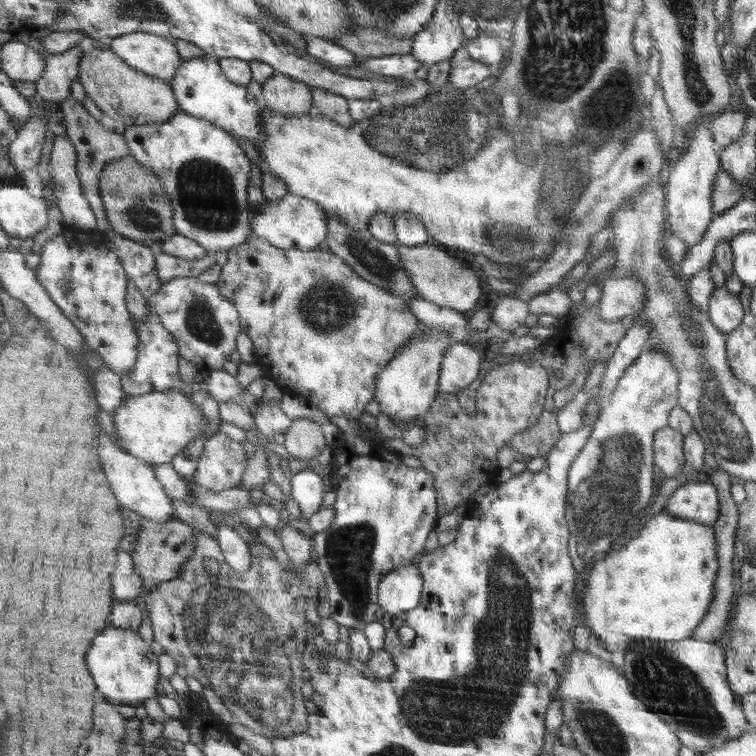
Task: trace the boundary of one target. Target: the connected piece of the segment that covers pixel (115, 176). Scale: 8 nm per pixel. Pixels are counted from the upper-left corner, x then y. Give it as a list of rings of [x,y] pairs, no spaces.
[[[134,156],[114,160],[101,178],[101,193],[108,216],[120,233],[146,246],[158,246],[166,238],[179,234],[175,205],[163,180]]]

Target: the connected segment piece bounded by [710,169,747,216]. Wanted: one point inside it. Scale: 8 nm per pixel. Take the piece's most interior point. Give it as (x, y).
(726, 192)

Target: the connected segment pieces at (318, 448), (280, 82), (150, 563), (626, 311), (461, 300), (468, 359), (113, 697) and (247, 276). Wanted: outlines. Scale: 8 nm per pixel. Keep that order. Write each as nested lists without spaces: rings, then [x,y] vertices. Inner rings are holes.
[[[308,419],[293,420],[280,441],[287,448],[288,456],[307,461],[317,456],[326,447],[321,426]]]
[[[276,72],[266,83],[262,83],[263,102],[267,108],[292,114],[308,114],[312,108],[310,88],[304,82],[296,82],[284,73]]]
[[[142,517],[141,522],[140,536],[133,557],[137,565],[136,571],[146,581],[144,590],[148,594],[159,584],[174,580],[182,574],[182,569],[196,550],[196,530],[180,518],[172,518],[168,522],[154,522],[150,518]]]
[[[636,276],[611,279],[601,285],[599,318],[602,323],[616,323],[625,317],[633,317],[642,309],[644,288]]]
[[[428,242],[416,246],[398,245],[400,263],[408,271],[415,288],[425,300],[437,306],[452,308],[465,314],[474,309],[482,296],[482,280],[476,271],[458,263],[454,252],[449,251],[435,243]]]
[[[455,342],[448,350],[440,372],[440,392],[458,394],[464,390],[478,378],[482,362],[474,346]]]
[[[110,624],[96,638],[88,664],[92,668],[92,674],[96,676],[98,688],[102,690],[100,696],[114,705],[136,706],[159,696],[158,684],[163,677],[160,674],[160,658],[154,654],[152,646],[142,637],[140,631]]]
[[[251,235],[246,243],[239,247],[227,250],[228,260],[220,270],[220,279],[215,283],[221,296],[224,296],[237,309],[239,326],[243,332],[250,336],[255,351],[255,364],[262,369],[264,378],[275,380],[284,392],[302,395],[308,404],[313,404],[324,409],[329,418],[337,416],[344,418],[359,419],[366,404],[372,400],[370,394],[378,392],[376,390],[376,378],[382,374],[384,367],[390,363],[396,348],[411,337],[418,328],[419,321],[411,314],[411,308],[399,297],[393,296],[386,289],[379,288],[378,285],[371,284],[370,281],[363,280],[355,269],[351,267],[343,257],[336,256],[330,250],[319,247],[316,249],[301,251],[300,249],[278,249],[276,245],[268,243],[268,240]]]

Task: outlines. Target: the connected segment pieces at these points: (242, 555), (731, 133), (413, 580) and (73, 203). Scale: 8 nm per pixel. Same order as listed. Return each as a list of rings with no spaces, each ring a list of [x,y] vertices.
[[[218,525],[217,540],[223,551],[224,560],[228,562],[236,572],[244,574],[250,569],[252,553],[246,541],[236,530],[230,526]]]
[[[735,109],[717,114],[711,122],[712,140],[718,149],[728,146],[740,139],[744,133],[744,123],[748,114]]]
[[[416,563],[398,567],[379,584],[378,605],[391,616],[419,606],[423,596],[423,573]]]
[[[67,134],[57,136],[53,148],[50,170],[64,220],[83,230],[97,229],[97,214],[85,194],[78,174],[79,154]]]

